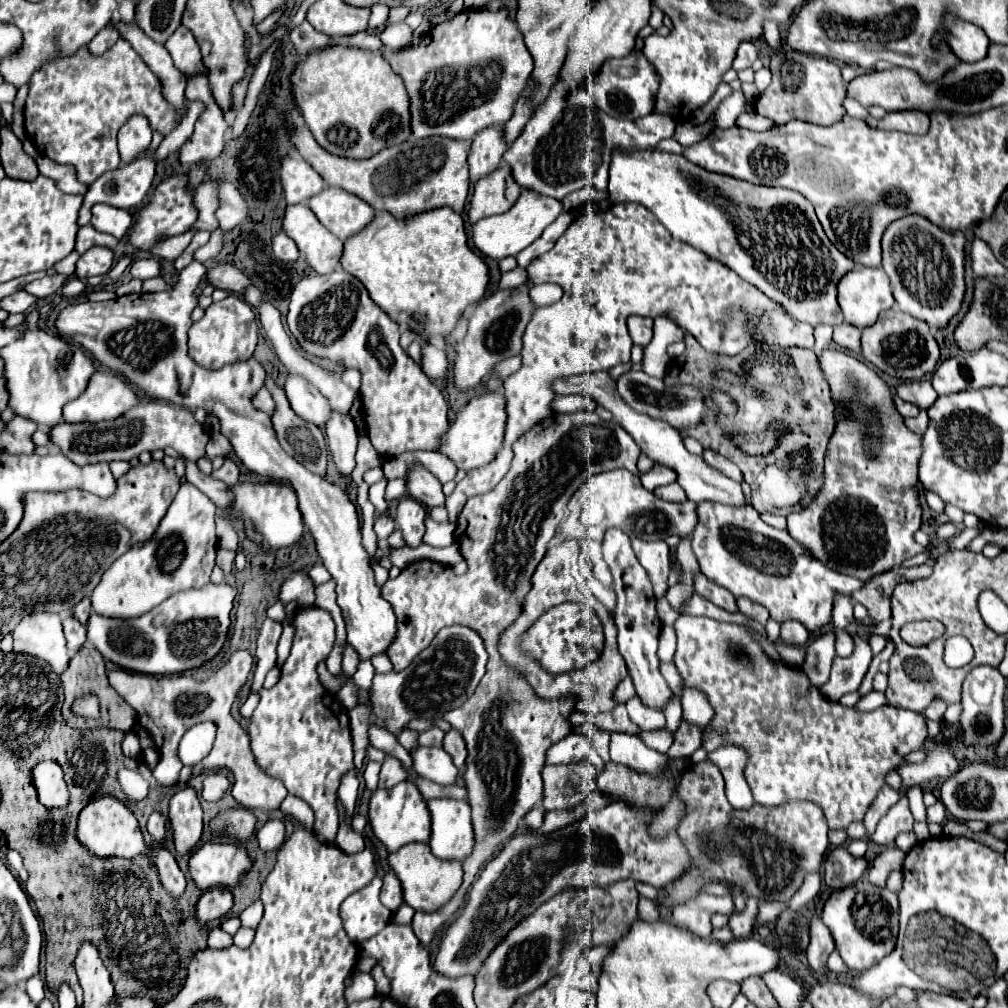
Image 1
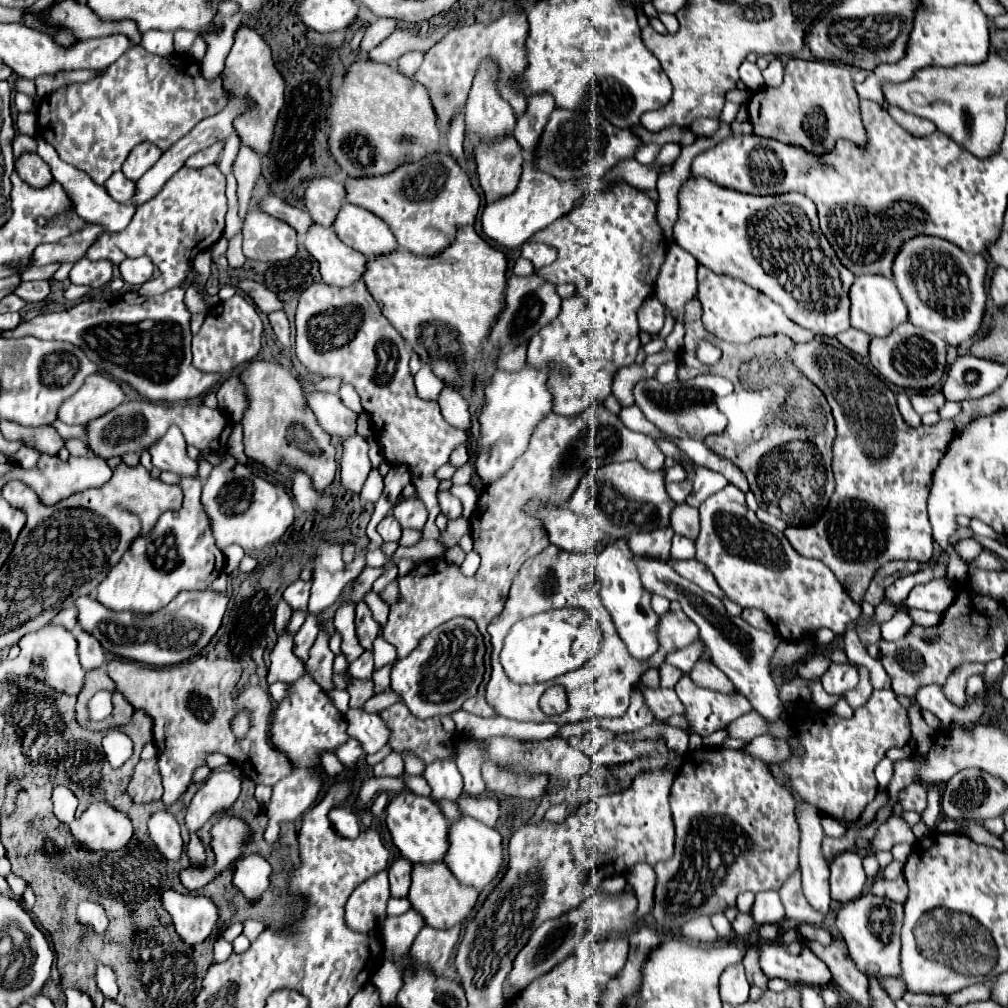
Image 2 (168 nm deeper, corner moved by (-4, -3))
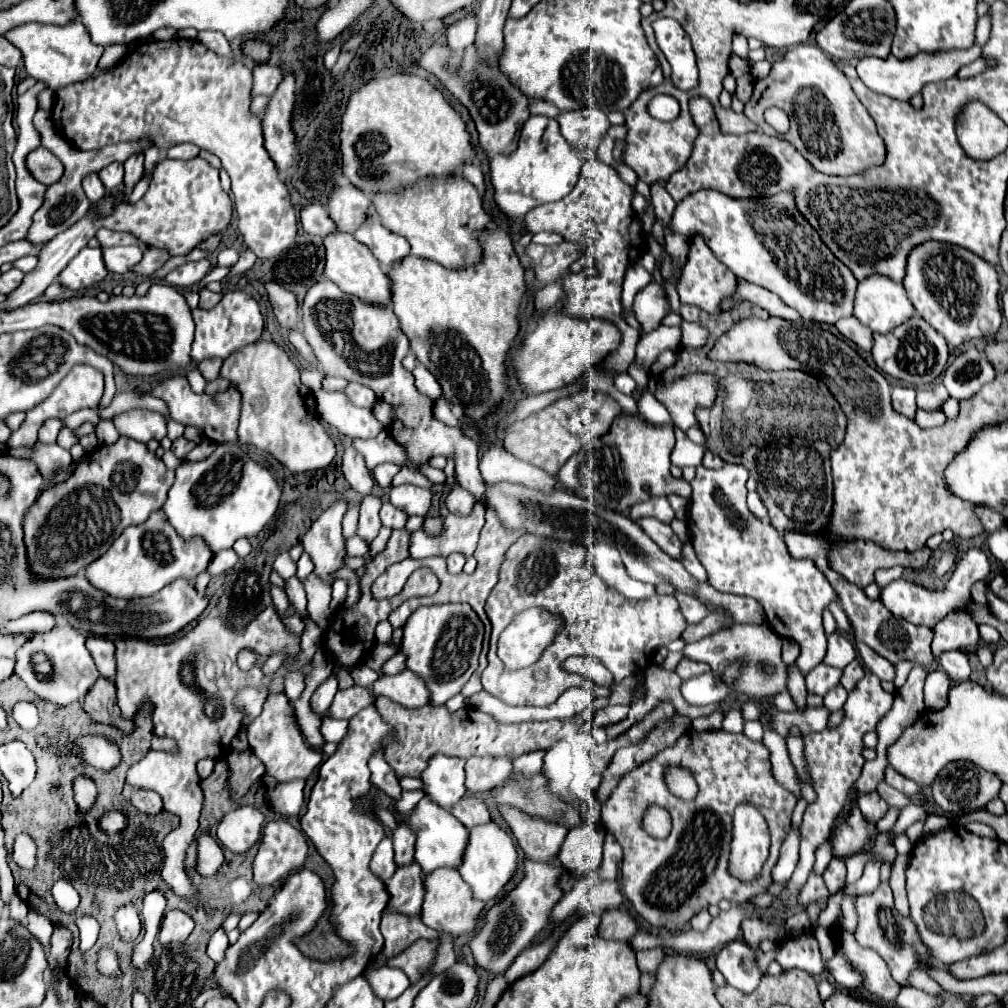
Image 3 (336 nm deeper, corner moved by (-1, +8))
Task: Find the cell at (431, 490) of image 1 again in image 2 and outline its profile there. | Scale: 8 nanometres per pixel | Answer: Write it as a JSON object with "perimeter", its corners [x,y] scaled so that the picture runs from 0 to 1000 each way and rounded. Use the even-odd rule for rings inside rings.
{"perimeter":[[[435,487],[433,493],[435,493],[437,507],[438,507],[444,515],[452,515],[452,513],[458,511],[458,499],[456,499],[456,495],[452,495],[446,487]]]}

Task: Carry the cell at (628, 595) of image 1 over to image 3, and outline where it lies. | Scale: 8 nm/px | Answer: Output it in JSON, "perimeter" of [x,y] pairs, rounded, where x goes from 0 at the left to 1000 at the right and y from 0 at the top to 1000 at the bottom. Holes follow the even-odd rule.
{"perimeter":[[[588,538],[586,552],[588,552],[588,560],[590,560],[594,571],[604,581],[614,585],[618,591],[622,591],[626,595],[640,595],[640,593],[650,589],[650,581],[648,579],[640,579],[640,577],[628,575],[622,569],[620,562],[616,558],[616,552],[614,552],[614,548],[612,548],[612,544],[608,540]]]}

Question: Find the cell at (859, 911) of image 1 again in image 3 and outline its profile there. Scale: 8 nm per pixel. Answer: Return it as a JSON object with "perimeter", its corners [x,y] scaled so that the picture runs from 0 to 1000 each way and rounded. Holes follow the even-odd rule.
{"perimeter":[[[872,877],[872,881],[864,887],[856,887],[850,891],[848,895],[850,899],[850,907],[852,907],[852,919],[848,925],[848,931],[854,938],[868,942],[882,958],[882,964],[886,968],[886,972],[890,972],[892,978],[902,978],[902,964],[914,960],[914,956],[920,954],[928,954],[922,948],[922,942],[918,940],[918,937],[914,937],[912,925],[908,915],[900,909],[894,909],[890,905],[890,901],[886,899],[886,885],[882,881],[882,877]]]}

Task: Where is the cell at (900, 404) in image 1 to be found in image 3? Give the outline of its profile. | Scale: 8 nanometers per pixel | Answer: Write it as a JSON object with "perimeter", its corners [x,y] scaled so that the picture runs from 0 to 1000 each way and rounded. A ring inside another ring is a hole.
{"perimeter":[[[888,383],[886,391],[884,391],[884,403],[888,409],[900,413],[900,415],[908,415],[908,387],[900,385],[900,383]]]}

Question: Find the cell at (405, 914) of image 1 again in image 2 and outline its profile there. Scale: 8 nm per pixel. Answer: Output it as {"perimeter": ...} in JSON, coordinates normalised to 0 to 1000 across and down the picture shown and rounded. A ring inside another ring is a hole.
{"perimeter":[[[387,892],[385,894],[385,906],[387,908],[399,908],[401,904],[407,902],[407,894],[405,892]]]}

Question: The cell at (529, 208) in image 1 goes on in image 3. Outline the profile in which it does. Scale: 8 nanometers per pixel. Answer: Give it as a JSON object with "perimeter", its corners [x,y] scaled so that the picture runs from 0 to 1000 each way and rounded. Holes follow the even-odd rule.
{"perimeter":[[[525,115],[519,121],[513,149],[487,157],[487,181],[491,187],[491,200],[505,216],[519,216],[531,204],[557,198],[574,179],[580,153],[572,151],[557,135],[555,123],[543,115]]]}

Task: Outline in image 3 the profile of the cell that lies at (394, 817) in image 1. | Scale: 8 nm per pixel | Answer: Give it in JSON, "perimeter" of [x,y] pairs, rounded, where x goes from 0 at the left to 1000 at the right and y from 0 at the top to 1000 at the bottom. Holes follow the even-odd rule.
{"perimeter":[[[424,790],[414,798],[412,806],[402,813],[414,825],[412,853],[416,855],[420,867],[428,867],[434,861],[455,861],[457,849],[461,847],[461,837],[465,837],[465,823],[441,802],[430,798]]]}

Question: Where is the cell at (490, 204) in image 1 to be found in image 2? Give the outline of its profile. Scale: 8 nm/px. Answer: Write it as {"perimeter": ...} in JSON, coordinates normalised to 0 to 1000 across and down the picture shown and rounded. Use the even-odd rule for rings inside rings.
{"perimeter":[[[502,136],[492,144],[474,144],[472,164],[482,201],[490,201],[492,197],[512,189],[518,174],[518,162],[518,148],[510,136]]]}

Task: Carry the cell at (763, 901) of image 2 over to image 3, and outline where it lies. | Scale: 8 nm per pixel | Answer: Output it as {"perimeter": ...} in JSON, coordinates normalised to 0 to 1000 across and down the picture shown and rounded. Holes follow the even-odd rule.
{"perimeter":[[[785,821],[783,829],[779,831],[777,839],[775,839],[775,849],[773,849],[773,855],[771,859],[767,861],[767,873],[769,875],[779,875],[785,871],[789,859],[791,859],[791,853],[793,853],[793,825],[791,821]]]}

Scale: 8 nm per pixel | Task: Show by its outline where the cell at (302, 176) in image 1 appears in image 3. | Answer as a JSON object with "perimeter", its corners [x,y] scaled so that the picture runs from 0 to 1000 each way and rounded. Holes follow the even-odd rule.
{"perimeter":[[[334,185],[326,194],[326,214],[338,230],[350,232],[368,214],[368,196],[350,185]]]}

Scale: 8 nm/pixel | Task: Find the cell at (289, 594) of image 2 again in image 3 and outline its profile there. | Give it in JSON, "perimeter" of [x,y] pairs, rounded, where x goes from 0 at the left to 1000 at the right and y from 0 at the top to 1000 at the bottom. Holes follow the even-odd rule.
{"perimeter":[[[279,548],[279,550],[273,554],[271,563],[277,567],[279,573],[289,573],[289,571],[293,571],[293,567],[295,567],[295,562],[293,562],[293,558],[287,554],[285,548]]]}

